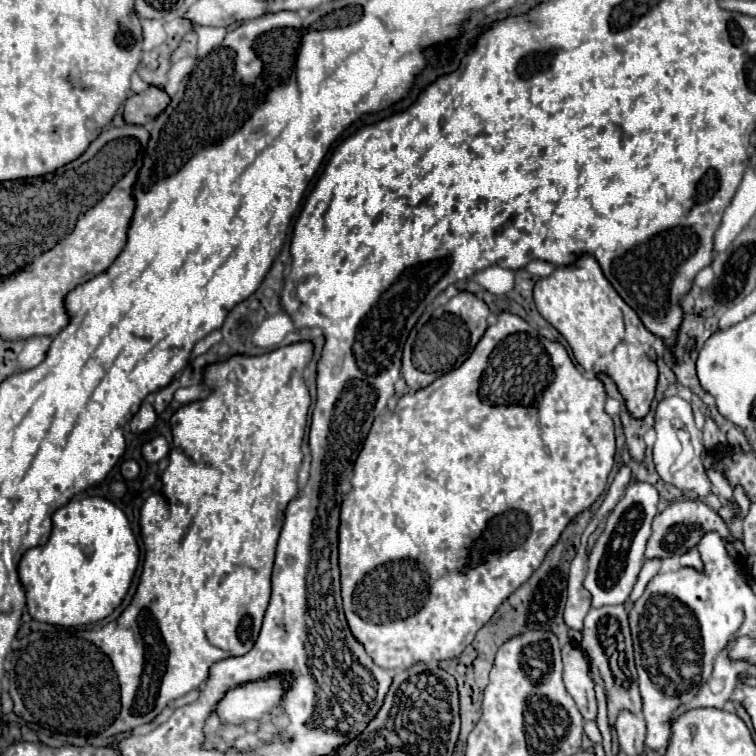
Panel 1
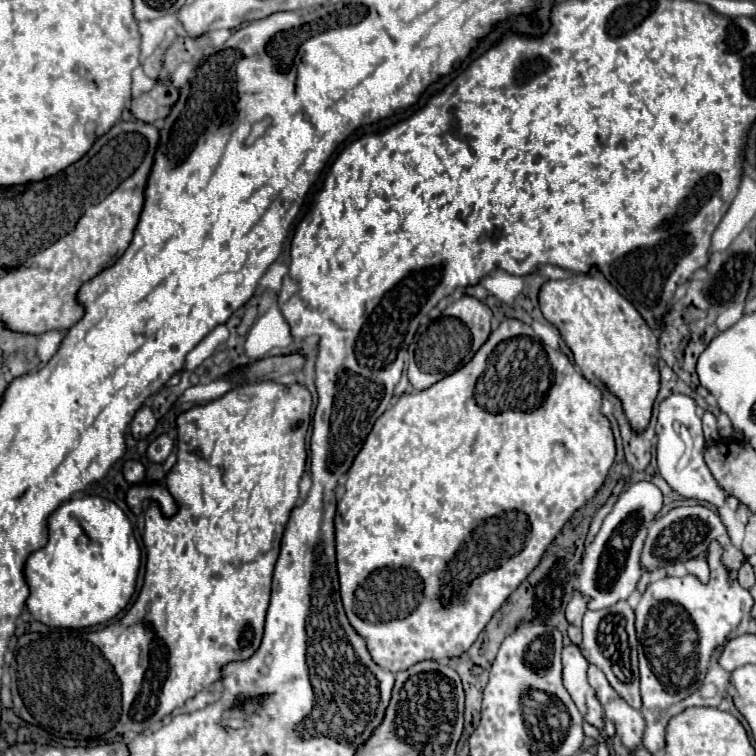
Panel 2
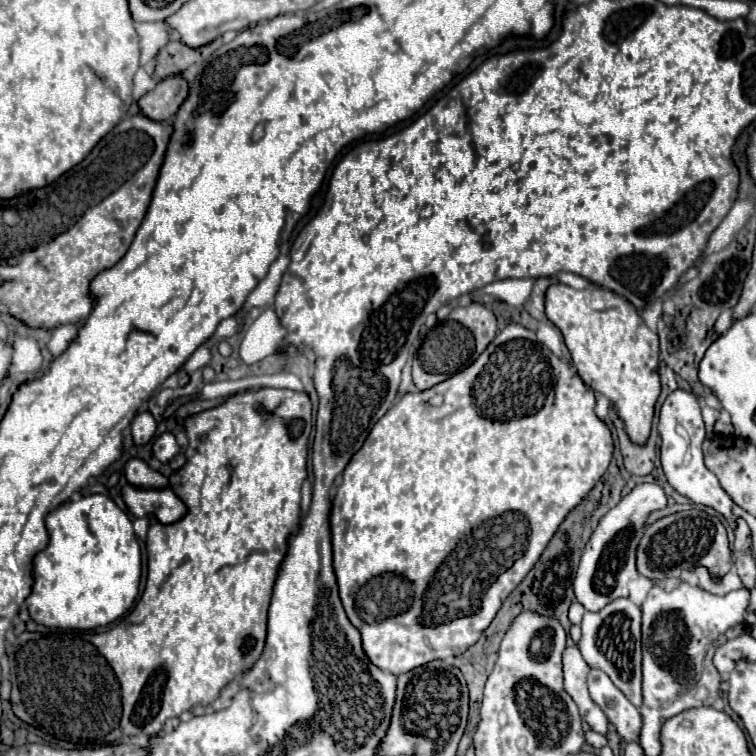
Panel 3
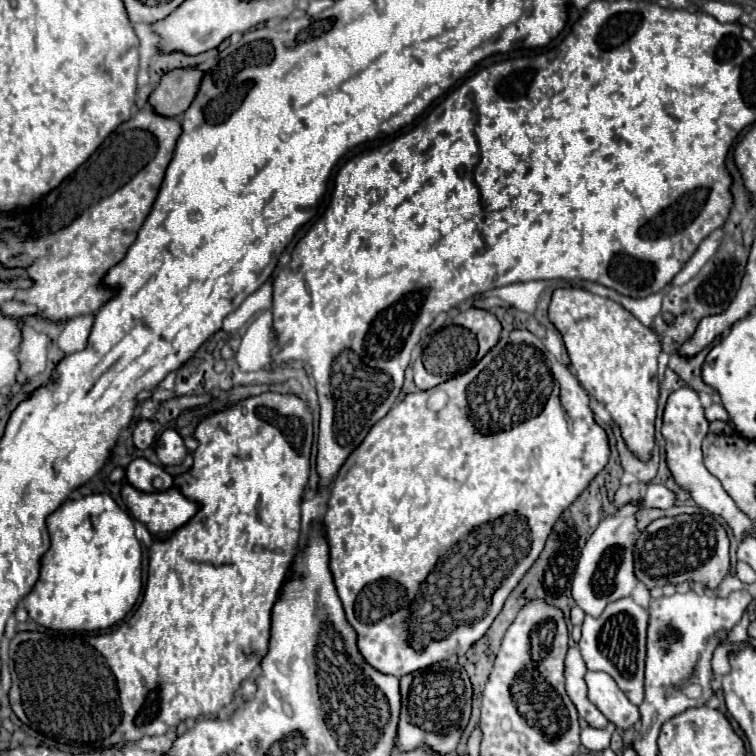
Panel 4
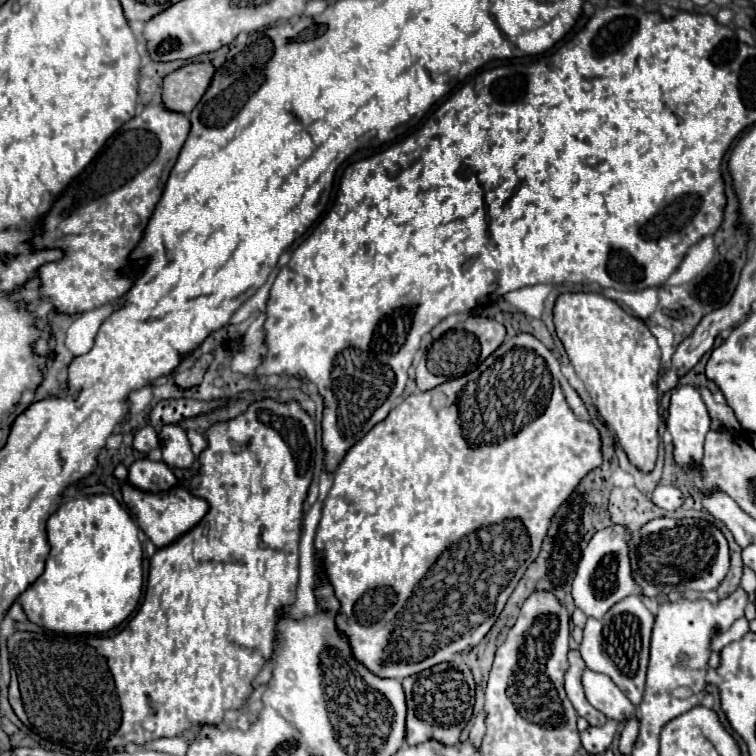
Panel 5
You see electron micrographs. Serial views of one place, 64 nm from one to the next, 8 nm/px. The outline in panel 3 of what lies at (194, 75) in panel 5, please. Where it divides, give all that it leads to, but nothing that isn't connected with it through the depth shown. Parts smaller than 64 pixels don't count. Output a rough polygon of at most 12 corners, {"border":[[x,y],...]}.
{"border":[[164,78],[138,106],[156,122],[170,122],[188,96],[188,82]]}

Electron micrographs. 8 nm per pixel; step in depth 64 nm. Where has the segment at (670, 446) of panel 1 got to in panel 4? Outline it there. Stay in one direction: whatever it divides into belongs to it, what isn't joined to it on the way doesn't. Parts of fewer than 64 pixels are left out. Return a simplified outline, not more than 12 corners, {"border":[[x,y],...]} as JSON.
{"border":[[688,386],[668,396],[662,416],[672,480],[700,508],[752,532],[720,480],[700,444],[708,420]]}

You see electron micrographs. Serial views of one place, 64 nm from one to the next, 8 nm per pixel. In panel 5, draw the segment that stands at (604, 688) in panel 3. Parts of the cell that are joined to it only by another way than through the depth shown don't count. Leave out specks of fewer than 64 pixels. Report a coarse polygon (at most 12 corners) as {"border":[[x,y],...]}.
{"border":[[584,670],[588,702],[606,718],[626,722],[636,706],[610,676]]}

